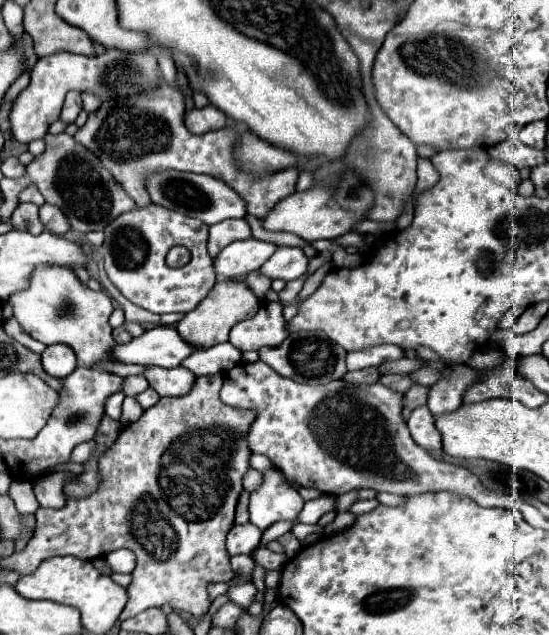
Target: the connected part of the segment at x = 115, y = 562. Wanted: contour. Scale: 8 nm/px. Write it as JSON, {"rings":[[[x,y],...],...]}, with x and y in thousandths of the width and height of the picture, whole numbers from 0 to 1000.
{"rings":[[[213,865],[213,868],[199,871],[191,877],[191,883],[209,902],[242,902],[242,896],[246,896],[246,874],[231,865]]]}

